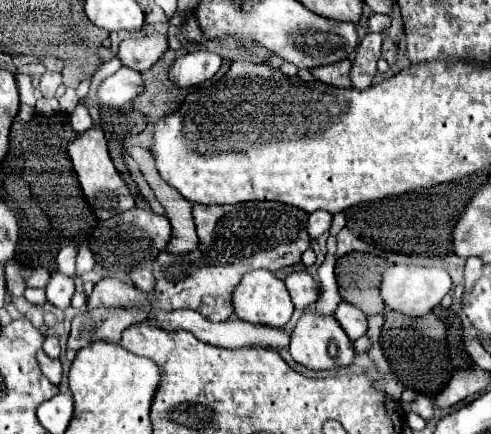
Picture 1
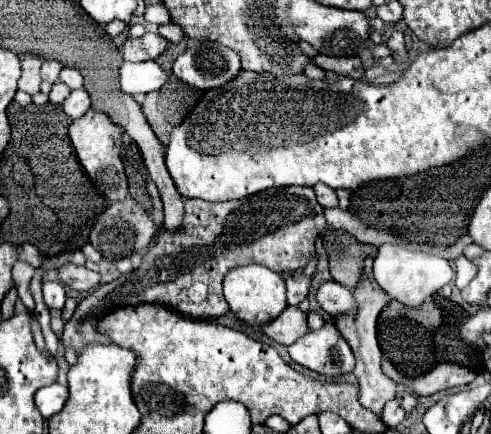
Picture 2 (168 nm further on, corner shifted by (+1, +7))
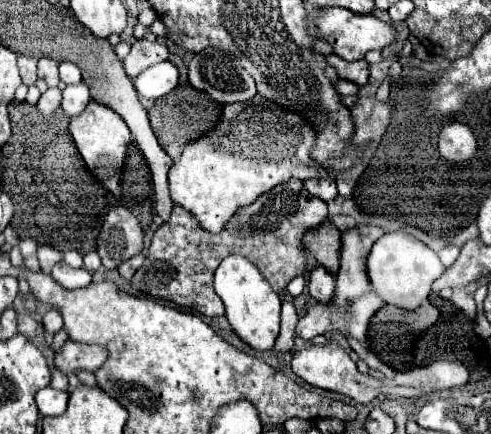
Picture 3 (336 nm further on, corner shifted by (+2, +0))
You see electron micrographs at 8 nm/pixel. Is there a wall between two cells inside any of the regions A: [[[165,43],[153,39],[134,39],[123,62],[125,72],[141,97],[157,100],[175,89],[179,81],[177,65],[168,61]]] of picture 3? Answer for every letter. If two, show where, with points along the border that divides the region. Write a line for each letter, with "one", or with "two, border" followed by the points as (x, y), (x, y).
A: two, border (166, 60), (161, 60), (148, 66), (131, 79)

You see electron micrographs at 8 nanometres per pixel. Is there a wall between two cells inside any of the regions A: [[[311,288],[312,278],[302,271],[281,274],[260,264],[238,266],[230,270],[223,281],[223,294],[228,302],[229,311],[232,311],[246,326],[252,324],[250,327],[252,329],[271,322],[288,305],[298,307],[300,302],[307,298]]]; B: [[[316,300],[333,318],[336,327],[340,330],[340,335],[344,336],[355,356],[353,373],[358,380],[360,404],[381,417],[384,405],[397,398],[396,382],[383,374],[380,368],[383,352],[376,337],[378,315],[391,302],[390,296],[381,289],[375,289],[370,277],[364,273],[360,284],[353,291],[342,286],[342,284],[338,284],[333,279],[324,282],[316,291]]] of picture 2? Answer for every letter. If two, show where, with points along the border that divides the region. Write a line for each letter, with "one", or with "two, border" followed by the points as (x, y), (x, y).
A: two, border (284, 274), (286, 301), (288, 304)
B: two, border (353, 291), (354, 310), (332, 317)

